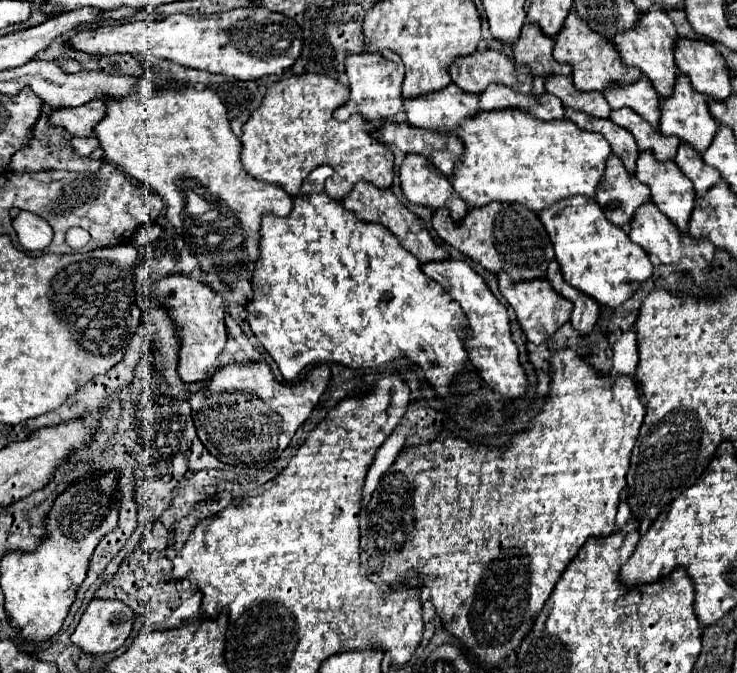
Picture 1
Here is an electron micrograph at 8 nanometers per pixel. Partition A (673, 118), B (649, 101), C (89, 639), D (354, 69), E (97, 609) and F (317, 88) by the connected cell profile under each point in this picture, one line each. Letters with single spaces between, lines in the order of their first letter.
A
B
C E
D
F

